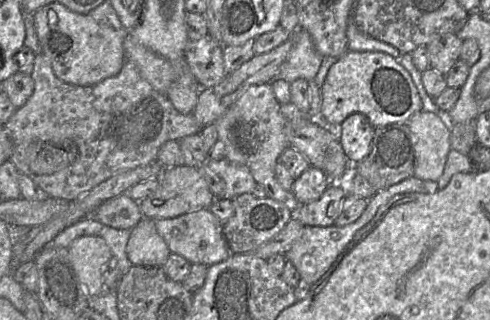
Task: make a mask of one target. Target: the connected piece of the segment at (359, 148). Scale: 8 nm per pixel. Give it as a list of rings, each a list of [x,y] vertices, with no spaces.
[[[359,112],[349,115],[335,132],[351,164],[360,162],[370,152],[374,127],[365,115]]]

